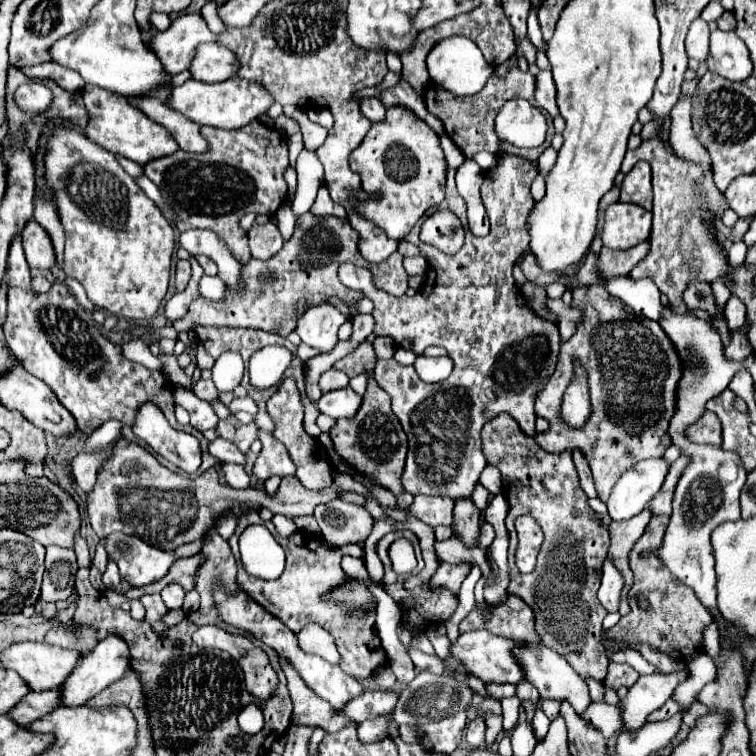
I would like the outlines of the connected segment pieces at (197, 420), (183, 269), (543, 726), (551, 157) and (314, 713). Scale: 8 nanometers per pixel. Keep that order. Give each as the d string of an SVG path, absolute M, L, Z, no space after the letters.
M174 388L174 402L188 410L188 414L192 418L190 424L196 430L208 430L208 428L214 428L218 424L218 416L212 410L212 406L208 402L200 400L194 392L184 390L184 388Z
M178 260L176 264L176 290L182 292L190 280L190 262L188 260Z
M536 708L536 714L534 714L534 730L536 730L536 734L538 734L540 738L544 738L546 732L548 732L548 726L550 726L548 716L544 714L542 708Z
M548 148L540 158L538 158L538 164L540 164L540 170L546 174L546 172L550 172L552 170L552 166L554 166L554 162L556 162L556 152L552 150L552 148Z
M280 658L280 668L286 674L290 698L294 702L294 714L292 722L299 725L320 726L328 733L342 730L344 726L356 728L358 724L342 714L334 714L334 709L328 702L318 698L300 678L300 674L288 664L288 660Z

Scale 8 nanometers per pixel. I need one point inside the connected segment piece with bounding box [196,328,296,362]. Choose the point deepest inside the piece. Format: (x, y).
(244, 341)

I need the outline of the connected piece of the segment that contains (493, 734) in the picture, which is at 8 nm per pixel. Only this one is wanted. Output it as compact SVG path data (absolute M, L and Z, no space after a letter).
M486 712L484 722L486 722L486 746L490 748L498 740L498 736L502 734L502 716Z

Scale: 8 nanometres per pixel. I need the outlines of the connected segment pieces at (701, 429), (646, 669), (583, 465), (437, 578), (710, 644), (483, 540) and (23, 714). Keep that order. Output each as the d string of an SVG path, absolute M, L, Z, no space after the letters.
M706 412L694 426L686 430L686 436L690 438L690 442L696 442L696 444L720 446L722 444L722 424L716 414Z
M622 648L618 652L614 652L612 656L614 662L624 662L624 664L630 664L638 674L654 674L656 672L656 666L650 666L636 650L632 648Z
M574 450L574 464L576 464L576 470L578 470L580 486L586 492L586 496L596 496L594 482L592 482L592 474L590 474L590 466L588 466L582 450Z
M440 562L438 572L436 572L434 578L430 580L430 586L432 586L432 588L444 586L444 588L448 588L450 592L458 594L460 584L462 584L462 580L468 576L468 572L470 572L468 562L458 564L458 566L456 566L456 564L448 564L448 562Z
M712 622L704 632L704 651L713 659L719 653L719 632L716 622Z
M484 522L482 524L482 534L478 538L478 546L480 548L488 548L492 542L494 542L494 528L492 528L492 524Z
M44 690L44 692L28 692L26 698L22 698L10 712L8 718L12 718L16 724L26 726L32 720L48 714L50 710L56 710L60 706L58 690Z

